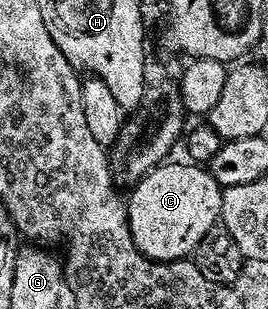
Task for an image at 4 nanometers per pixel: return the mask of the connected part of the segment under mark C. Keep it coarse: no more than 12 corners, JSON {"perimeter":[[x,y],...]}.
{"perimeter":[[166,161],[133,186],[128,226],[156,262],[219,222],[207,168]]}

